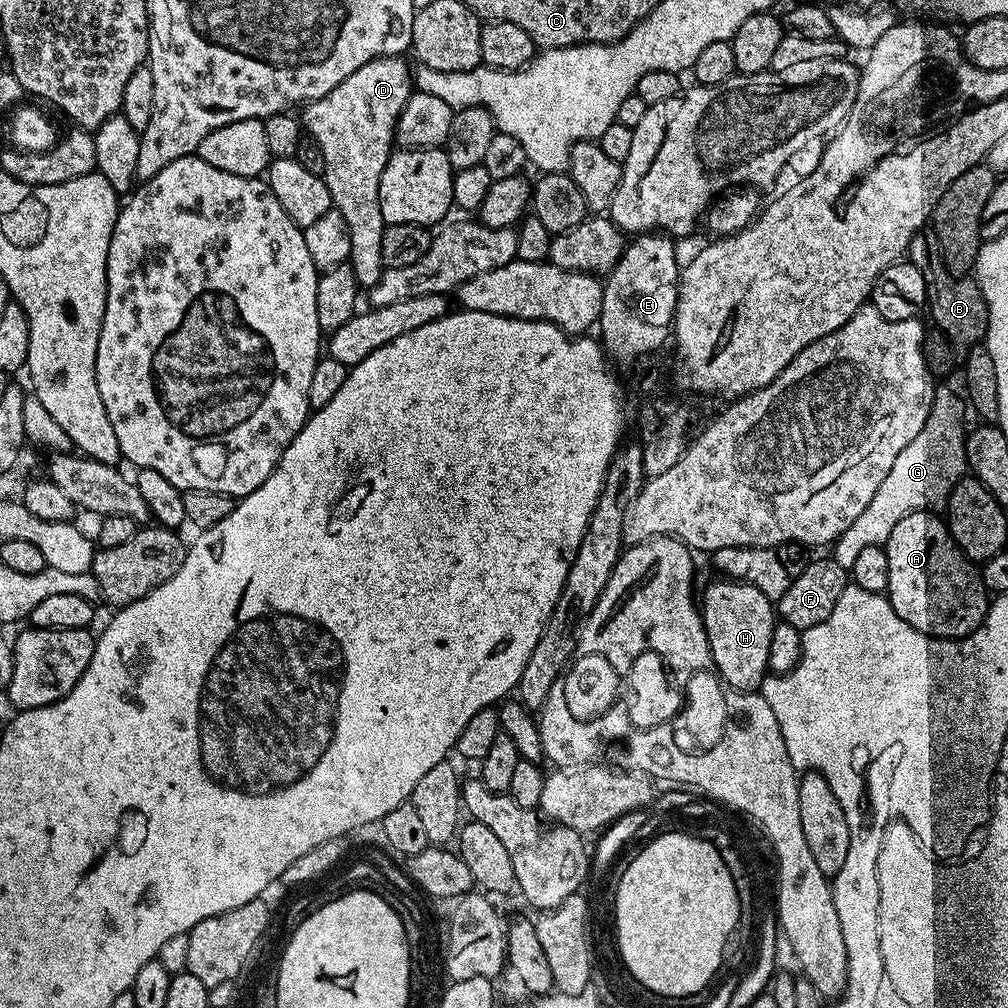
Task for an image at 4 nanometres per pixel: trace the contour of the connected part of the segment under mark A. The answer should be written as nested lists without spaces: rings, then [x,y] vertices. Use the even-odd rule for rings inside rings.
[[[931,511],[915,512],[914,514],[906,514],[906,518],[902,518],[894,526],[894,530],[890,530],[890,538],[886,545],[888,561],[890,562],[890,582],[888,583],[888,591],[886,593],[888,601],[892,603],[892,608],[898,614],[898,618],[902,618],[902,622],[906,622],[914,630],[918,630],[922,636],[941,636],[944,640],[961,640],[963,636],[968,636],[971,632],[975,632],[976,627],[984,620],[984,615],[988,613],[988,605],[990,603],[990,594],[984,588],[984,583],[980,577],[979,567],[973,561],[965,556],[964,551],[960,549],[954,542],[954,538],[950,534],[947,523],[943,519],[940,520],[939,515],[933,514]]]

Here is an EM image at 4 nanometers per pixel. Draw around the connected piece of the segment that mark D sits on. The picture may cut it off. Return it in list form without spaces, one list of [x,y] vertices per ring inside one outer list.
[[[380,56],[376,60],[366,62],[366,66],[358,66],[346,82],[338,82],[330,94],[317,100],[310,100],[303,105],[302,128],[318,146],[322,146],[322,158],[326,158],[324,181],[330,190],[332,207],[346,218],[346,226],[350,230],[350,254],[348,263],[354,270],[354,278],[358,278],[361,289],[367,290],[378,282],[384,273],[382,262],[382,234],[385,222],[382,218],[382,206],[378,198],[378,186],[382,182],[382,170],[386,170],[386,162],[394,151],[396,123],[414,91],[414,76],[408,72],[408,64],[400,56]]]

